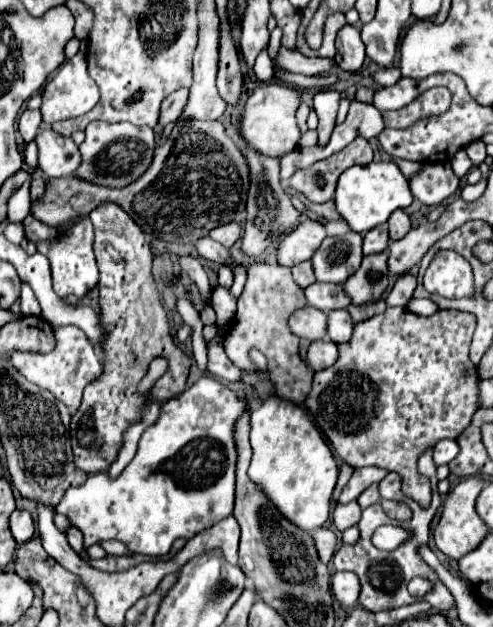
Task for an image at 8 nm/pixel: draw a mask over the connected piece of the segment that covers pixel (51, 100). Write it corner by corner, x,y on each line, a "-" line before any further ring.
79,52
73,58
65,60
55,70
53,78
45,84
41,96
43,96
41,114
43,114
45,124
53,124
53,122
59,122
59,120
69,120
69,118
77,118
77,116
87,114
99,102
99,90
97,90
97,84
87,74
85,56

